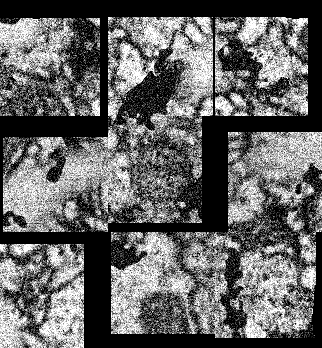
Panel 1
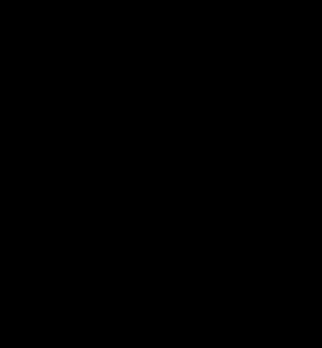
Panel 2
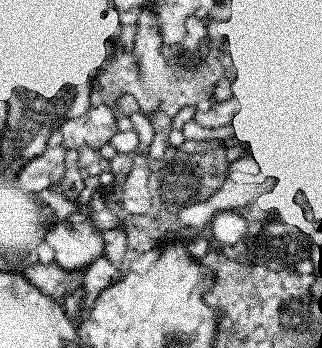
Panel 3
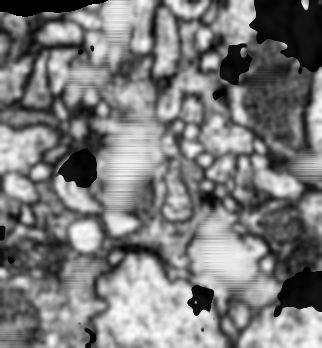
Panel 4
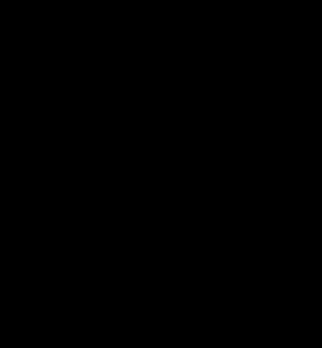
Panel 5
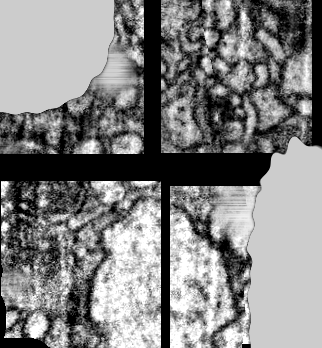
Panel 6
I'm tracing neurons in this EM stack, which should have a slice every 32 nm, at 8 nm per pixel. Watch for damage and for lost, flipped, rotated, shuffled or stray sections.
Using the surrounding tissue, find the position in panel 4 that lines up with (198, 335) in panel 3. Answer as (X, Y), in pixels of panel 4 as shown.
(116, 343)

